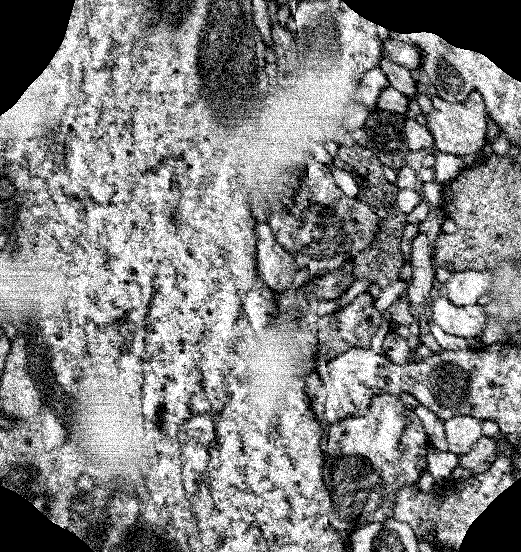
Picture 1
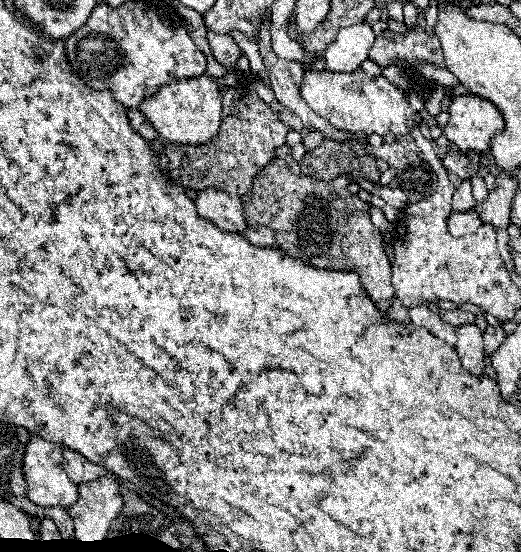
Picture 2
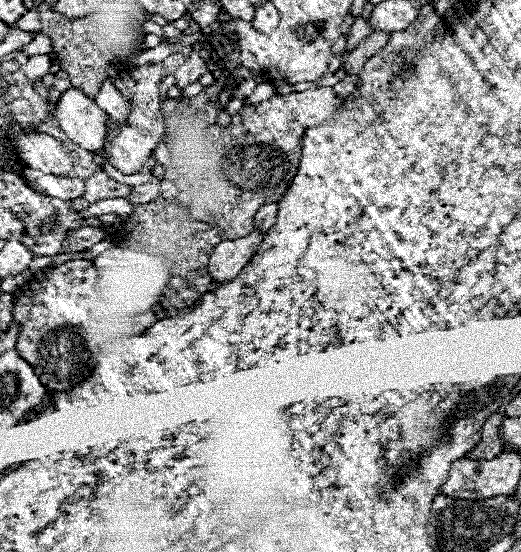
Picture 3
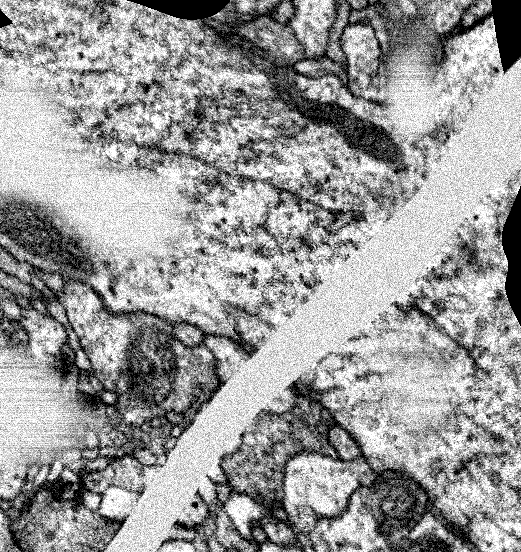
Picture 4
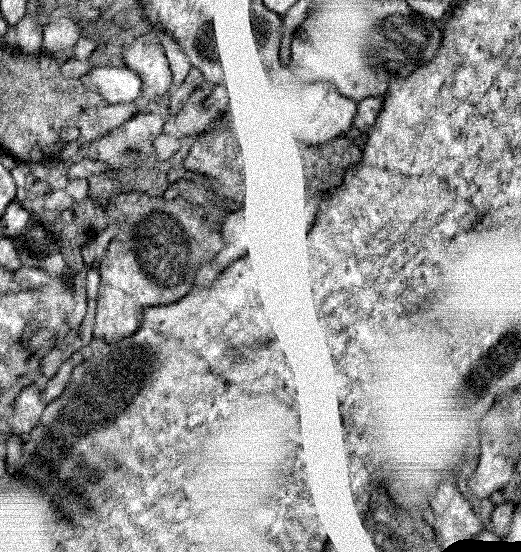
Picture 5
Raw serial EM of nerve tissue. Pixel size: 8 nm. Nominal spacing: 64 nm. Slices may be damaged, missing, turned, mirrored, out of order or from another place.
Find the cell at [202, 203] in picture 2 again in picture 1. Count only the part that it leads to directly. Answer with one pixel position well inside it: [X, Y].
[275, 265]

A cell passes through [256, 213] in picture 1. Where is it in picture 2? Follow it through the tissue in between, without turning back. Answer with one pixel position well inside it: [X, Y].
[263, 237]

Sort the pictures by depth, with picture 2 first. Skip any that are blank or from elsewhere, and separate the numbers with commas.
2, 3, 4, 5, 1

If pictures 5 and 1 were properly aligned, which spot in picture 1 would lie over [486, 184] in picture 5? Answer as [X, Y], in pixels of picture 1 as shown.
[187, 446]

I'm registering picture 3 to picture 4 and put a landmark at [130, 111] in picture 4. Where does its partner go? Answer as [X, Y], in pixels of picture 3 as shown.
[457, 217]

